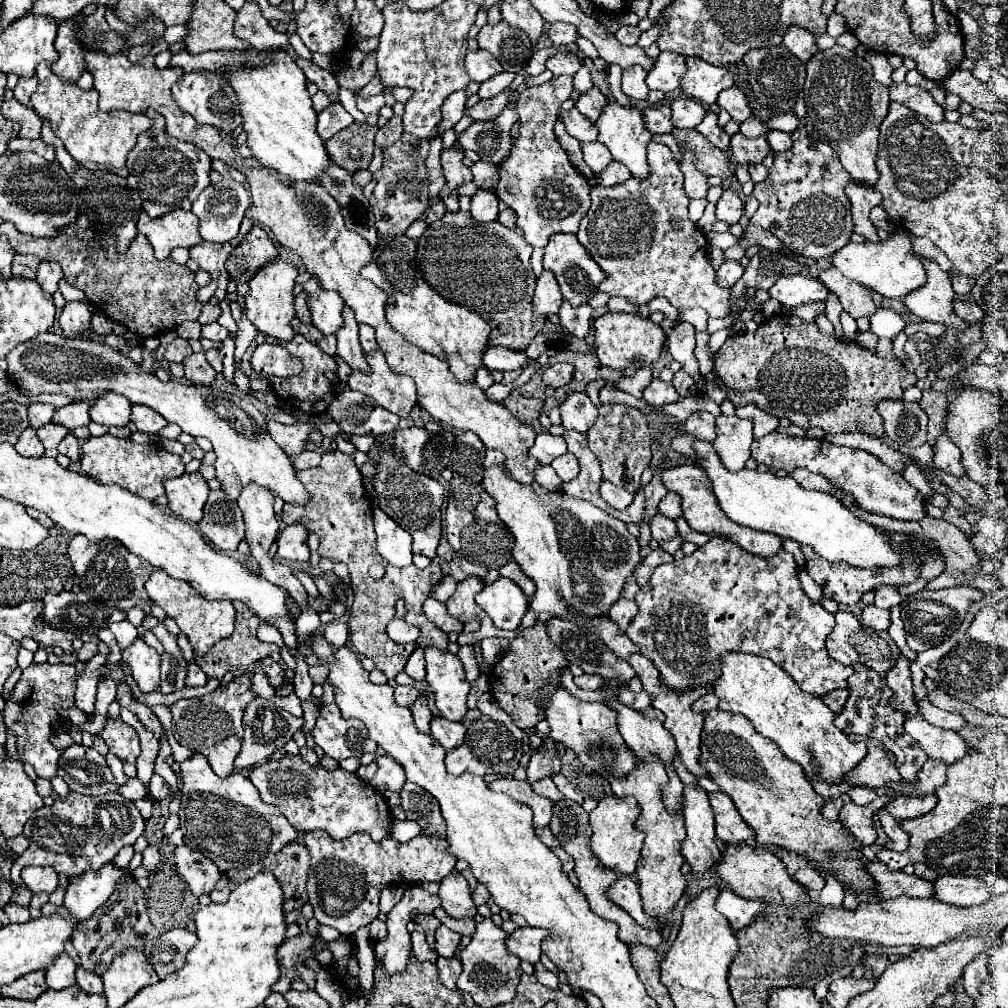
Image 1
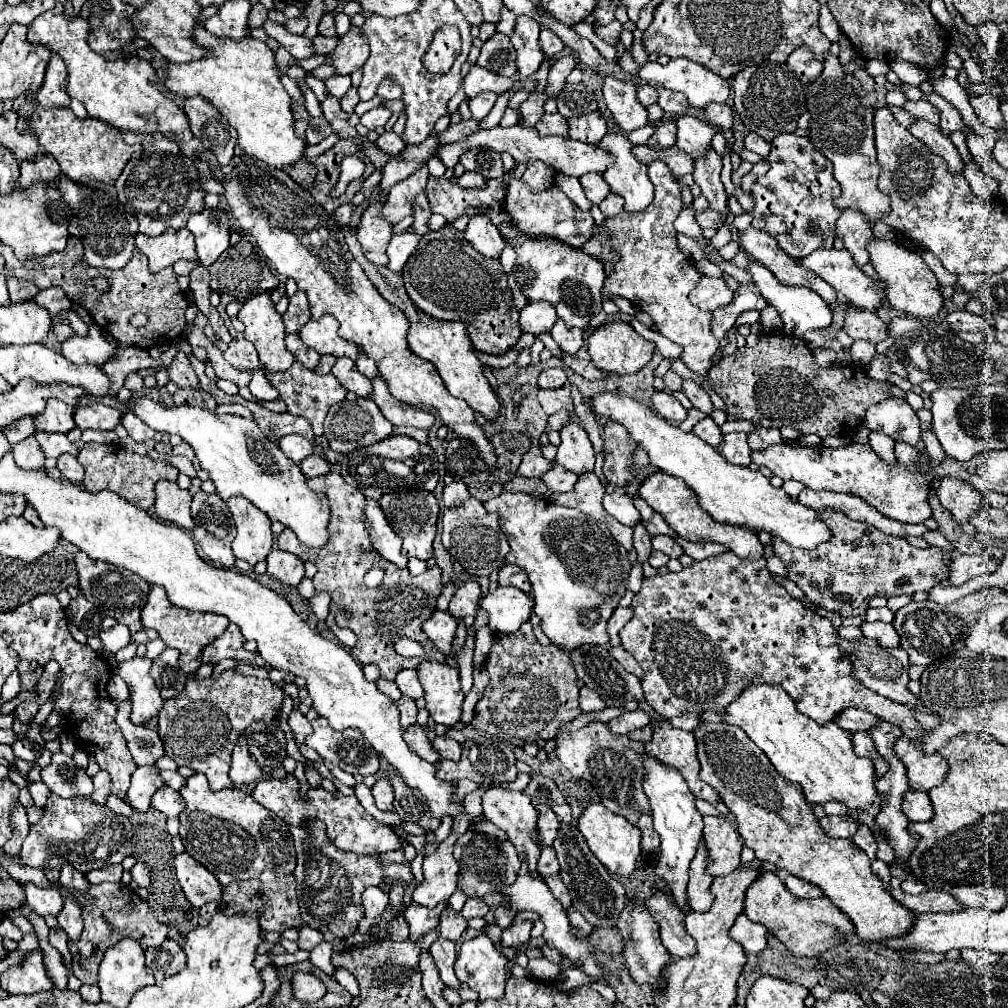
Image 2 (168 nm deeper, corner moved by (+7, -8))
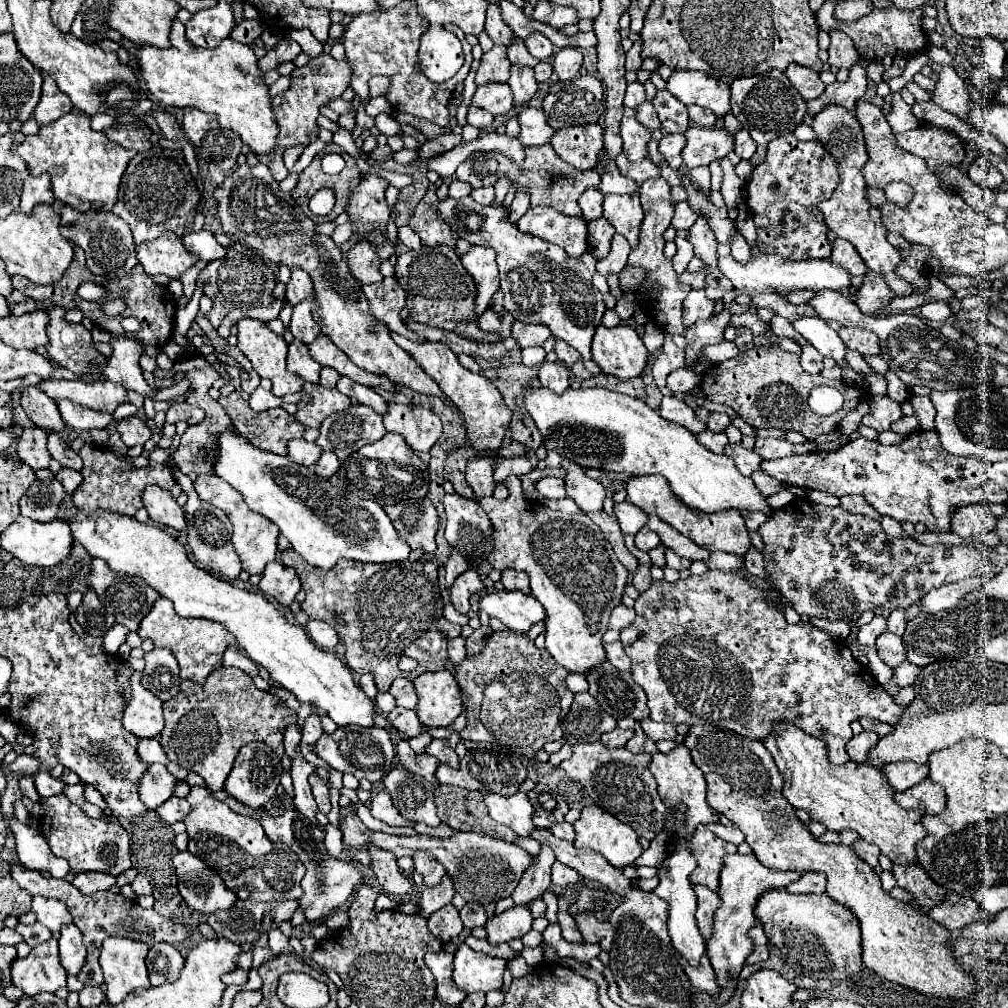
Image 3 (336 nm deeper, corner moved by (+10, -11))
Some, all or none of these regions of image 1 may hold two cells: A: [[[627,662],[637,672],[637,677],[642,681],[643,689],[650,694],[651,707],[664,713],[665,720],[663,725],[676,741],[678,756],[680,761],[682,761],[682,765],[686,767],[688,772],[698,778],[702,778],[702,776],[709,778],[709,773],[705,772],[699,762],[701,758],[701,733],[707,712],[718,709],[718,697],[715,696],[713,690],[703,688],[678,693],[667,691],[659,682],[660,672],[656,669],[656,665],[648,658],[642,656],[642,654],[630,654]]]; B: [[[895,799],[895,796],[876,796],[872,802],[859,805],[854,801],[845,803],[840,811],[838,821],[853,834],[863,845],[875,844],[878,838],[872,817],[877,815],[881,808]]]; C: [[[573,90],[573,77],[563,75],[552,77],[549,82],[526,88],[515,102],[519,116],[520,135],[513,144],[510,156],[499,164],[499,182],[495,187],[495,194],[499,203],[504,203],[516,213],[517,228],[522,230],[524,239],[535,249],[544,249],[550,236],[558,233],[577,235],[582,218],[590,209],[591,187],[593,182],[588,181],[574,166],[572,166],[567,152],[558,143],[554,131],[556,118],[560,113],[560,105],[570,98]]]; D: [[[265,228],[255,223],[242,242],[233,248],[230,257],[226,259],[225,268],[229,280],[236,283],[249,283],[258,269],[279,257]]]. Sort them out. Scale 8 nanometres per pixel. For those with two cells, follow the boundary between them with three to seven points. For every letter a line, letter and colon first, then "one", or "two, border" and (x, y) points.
A: two, border (710, 690), (702, 694), (691, 704), (693, 711), (704, 715)
B: one
C: one
D: one

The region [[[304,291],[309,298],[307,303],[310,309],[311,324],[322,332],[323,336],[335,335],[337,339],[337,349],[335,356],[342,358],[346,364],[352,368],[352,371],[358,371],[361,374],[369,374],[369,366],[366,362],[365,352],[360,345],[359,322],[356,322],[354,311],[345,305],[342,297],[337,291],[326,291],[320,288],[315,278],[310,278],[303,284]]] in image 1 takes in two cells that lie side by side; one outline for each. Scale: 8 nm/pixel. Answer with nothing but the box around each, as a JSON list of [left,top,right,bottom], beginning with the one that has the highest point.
[[303,278,344,336],[335,305,369,374]]

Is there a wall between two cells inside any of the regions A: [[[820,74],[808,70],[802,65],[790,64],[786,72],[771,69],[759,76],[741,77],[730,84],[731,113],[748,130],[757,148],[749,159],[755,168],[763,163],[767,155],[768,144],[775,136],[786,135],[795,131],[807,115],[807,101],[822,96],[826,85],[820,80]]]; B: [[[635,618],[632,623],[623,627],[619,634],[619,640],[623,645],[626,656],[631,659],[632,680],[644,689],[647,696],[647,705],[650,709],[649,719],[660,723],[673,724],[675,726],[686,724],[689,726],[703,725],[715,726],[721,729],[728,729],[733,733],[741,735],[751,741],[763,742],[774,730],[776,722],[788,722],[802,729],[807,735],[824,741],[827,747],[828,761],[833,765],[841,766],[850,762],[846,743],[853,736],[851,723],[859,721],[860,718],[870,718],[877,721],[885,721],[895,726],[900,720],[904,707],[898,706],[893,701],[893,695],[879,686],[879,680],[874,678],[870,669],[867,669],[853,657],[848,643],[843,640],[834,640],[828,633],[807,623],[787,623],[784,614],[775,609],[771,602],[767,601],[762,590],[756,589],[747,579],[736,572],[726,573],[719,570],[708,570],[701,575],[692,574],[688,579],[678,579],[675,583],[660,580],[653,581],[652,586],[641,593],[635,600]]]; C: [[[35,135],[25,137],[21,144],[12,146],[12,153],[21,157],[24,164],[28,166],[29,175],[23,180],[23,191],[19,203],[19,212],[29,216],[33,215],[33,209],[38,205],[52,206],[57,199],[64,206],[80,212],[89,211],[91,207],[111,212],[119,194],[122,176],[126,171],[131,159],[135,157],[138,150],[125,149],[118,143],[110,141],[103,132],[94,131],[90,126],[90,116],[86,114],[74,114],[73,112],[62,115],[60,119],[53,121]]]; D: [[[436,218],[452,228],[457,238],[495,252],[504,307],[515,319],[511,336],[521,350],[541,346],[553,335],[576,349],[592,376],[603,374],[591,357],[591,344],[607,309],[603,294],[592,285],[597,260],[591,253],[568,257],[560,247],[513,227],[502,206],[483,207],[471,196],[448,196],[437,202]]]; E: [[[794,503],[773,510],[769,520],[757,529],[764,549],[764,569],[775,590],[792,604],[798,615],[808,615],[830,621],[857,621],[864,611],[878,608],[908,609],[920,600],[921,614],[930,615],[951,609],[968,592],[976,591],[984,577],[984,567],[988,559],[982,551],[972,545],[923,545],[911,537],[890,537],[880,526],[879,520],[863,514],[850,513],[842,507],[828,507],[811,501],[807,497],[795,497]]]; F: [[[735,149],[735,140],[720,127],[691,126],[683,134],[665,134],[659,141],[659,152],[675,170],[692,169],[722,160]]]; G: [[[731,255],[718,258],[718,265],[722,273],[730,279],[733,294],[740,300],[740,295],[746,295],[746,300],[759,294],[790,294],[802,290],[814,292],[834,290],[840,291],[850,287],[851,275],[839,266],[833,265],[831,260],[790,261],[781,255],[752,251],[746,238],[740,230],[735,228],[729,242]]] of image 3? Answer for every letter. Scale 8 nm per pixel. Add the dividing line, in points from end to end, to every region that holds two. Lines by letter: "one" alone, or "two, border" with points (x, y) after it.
A: two, border (785, 72), (784, 74), (789, 82), (806, 102)
B: one
C: two, border (29, 174), (39, 175), (44, 172), (50, 179), (55, 198)
D: two, border (515, 321), (542, 323), (552, 334)
E: two, border (973, 577), (970, 576), (967, 579), (941, 584), (926, 592), (919, 599)
F: two, border (683, 133), (686, 139), (681, 152), (684, 168)
G: two, border (752, 251), (744, 261), (736, 259), (731, 253)

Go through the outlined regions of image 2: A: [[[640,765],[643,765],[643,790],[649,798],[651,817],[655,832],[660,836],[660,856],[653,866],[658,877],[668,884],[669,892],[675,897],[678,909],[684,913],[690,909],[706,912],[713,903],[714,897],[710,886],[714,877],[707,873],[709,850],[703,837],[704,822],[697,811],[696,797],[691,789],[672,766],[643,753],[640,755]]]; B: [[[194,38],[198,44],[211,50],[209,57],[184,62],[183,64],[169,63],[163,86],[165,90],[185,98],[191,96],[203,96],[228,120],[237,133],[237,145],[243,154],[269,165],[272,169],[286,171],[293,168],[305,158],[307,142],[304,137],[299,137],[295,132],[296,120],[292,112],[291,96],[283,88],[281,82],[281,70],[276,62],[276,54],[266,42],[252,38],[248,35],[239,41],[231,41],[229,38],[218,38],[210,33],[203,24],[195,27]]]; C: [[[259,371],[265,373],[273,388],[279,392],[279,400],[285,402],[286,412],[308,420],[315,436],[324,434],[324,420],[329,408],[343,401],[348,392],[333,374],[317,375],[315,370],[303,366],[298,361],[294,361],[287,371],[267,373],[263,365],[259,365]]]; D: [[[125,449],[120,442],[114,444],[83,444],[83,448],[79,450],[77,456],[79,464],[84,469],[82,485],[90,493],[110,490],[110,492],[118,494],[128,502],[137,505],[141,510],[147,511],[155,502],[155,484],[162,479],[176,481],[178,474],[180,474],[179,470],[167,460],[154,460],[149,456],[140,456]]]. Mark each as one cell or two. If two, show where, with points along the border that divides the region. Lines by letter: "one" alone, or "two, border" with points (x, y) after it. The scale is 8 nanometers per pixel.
A: two, border (702, 837), (695, 846), (695, 853), (687, 870), (685, 893), (690, 908)
B: one
C: one
D: one

